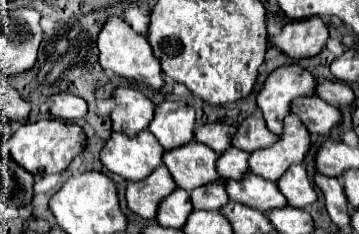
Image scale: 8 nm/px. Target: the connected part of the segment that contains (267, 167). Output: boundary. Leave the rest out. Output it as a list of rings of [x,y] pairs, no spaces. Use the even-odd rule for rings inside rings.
[[[298,116],[284,118],[284,132],[270,148],[260,148],[250,154],[248,166],[254,174],[276,182],[292,164],[302,162],[310,148],[310,134]]]

